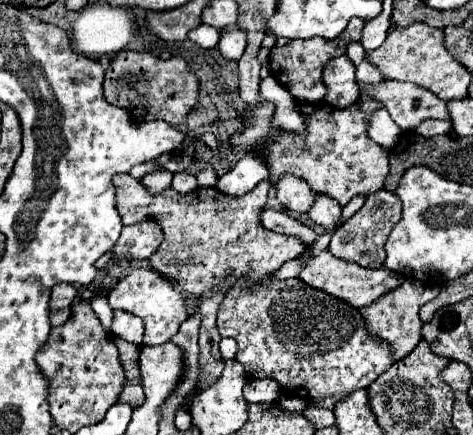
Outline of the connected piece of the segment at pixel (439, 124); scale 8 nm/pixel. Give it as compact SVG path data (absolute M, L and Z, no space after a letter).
M422 120L416 126L416 132L424 138L432 138L432 136L438 136L438 134L448 134L450 128L452 128L452 124L444 122L444 120Z

